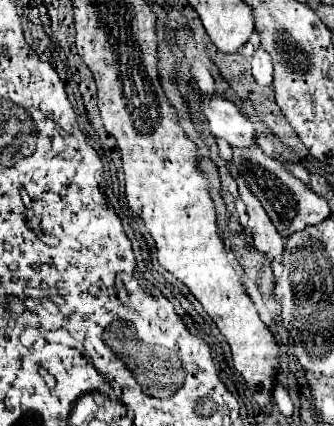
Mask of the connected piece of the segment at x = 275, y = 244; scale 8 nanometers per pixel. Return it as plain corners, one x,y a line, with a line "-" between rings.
238,178
238,192
240,192
240,198
246,204
246,212
250,216
248,226
252,232
254,250
268,256
274,264
280,264
282,254
284,254
284,238
274,230
274,224
266,216
262,204
254,198
254,194
248,190
248,186
242,178

